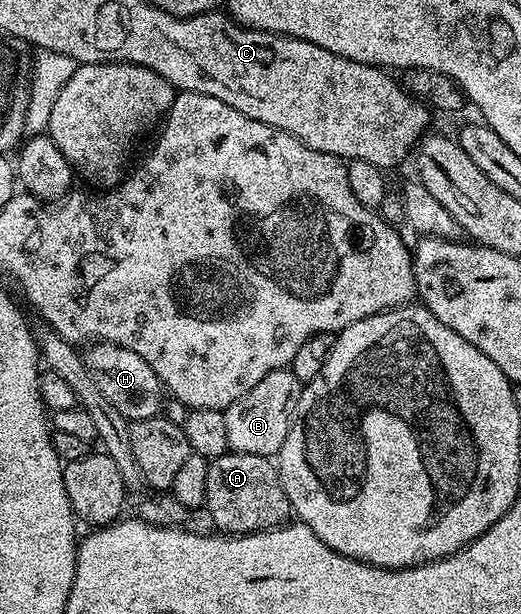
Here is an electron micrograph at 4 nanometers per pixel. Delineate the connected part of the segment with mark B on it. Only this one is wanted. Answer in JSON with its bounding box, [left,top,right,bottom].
[224,367,303,457]

